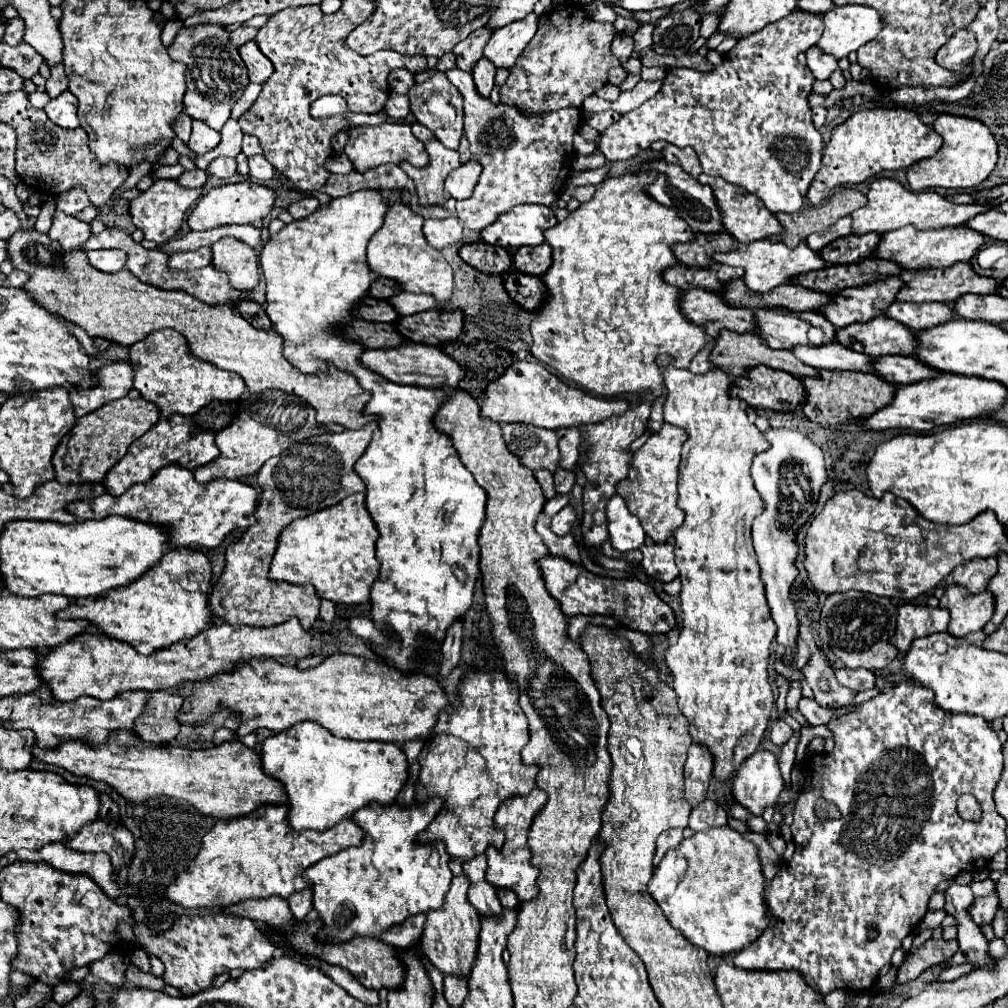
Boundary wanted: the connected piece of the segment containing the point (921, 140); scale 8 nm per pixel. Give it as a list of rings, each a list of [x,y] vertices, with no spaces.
[[[865,109],[855,113],[853,117],[849,117],[845,123],[837,125],[833,129],[831,141],[827,143],[827,147],[823,149],[823,167],[819,169],[819,173],[815,175],[809,191],[807,191],[807,201],[811,205],[819,205],[823,203],[831,191],[835,191],[837,187],[851,187],[857,183],[863,183],[875,175],[879,175],[881,171],[887,169],[909,169],[913,163],[925,159],[925,157],[933,157],[937,153],[937,149],[941,147],[941,135],[937,135],[929,125],[921,123],[919,117],[909,111],[909,109]]]

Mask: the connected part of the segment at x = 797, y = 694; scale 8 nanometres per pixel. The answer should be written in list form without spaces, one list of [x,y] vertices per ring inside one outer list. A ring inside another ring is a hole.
[[[799,681],[790,684],[789,693],[786,697],[787,708],[797,708],[799,700],[802,698],[801,684]]]

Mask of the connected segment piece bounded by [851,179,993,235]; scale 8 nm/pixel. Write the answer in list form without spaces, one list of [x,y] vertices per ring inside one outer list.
[[[877,179],[873,181],[869,193],[867,193],[867,205],[857,209],[853,217],[853,233],[863,235],[863,233],[887,233],[905,225],[915,225],[917,229],[937,229],[945,225],[963,225],[971,217],[985,213],[985,209],[993,205],[955,205],[947,201],[943,195],[935,191],[923,191],[923,193],[913,193],[905,189],[899,181],[895,179]]]

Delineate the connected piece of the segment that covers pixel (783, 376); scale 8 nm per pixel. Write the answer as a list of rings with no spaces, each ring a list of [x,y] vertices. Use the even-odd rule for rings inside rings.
[[[757,365],[731,387],[731,397],[739,397],[753,409],[795,411],[807,393],[803,381],[791,373]]]

